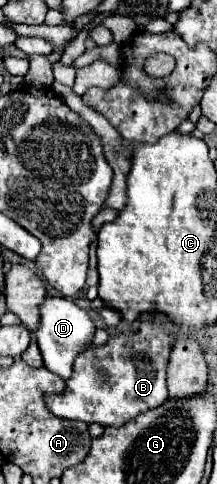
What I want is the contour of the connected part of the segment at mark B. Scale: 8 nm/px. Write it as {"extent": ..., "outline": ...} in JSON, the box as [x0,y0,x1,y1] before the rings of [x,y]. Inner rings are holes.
{"extent":[45,314,173,426],"outline":[[[151,314],[151,318],[143,316],[143,320],[141,320],[141,328],[137,332],[113,334],[107,340],[107,344],[97,346],[97,348],[89,348],[83,354],[79,354],[75,358],[75,364],[73,364],[73,376],[69,380],[65,380],[65,390],[59,392],[59,394],[45,394],[47,408],[55,416],[61,416],[61,418],[67,418],[67,420],[81,420],[81,422],[87,422],[87,424],[97,422],[101,426],[121,426],[121,424],[133,420],[139,412],[161,406],[169,396],[167,394],[167,382],[165,382],[165,378],[167,378],[165,368],[167,368],[169,354],[171,354],[171,348],[173,348],[173,338],[165,332],[163,324],[157,324],[153,320],[153,314]],[[99,368],[105,370],[109,374],[109,378],[107,378],[107,384],[103,384],[103,388],[99,390],[101,398],[95,398],[95,370],[99,370]]]}

